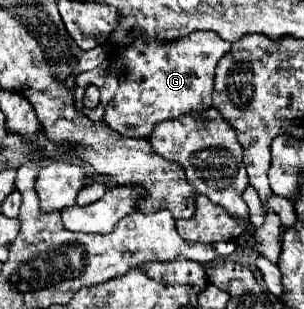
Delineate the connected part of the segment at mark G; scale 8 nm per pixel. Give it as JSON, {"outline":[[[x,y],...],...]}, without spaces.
{"outline":[[[196,31],[178,41],[140,37],[118,53],[118,91],[106,105],[104,121],[124,137],[148,137],[156,123],[176,119],[212,105],[212,83],[216,63],[231,49],[214,31]]]}

